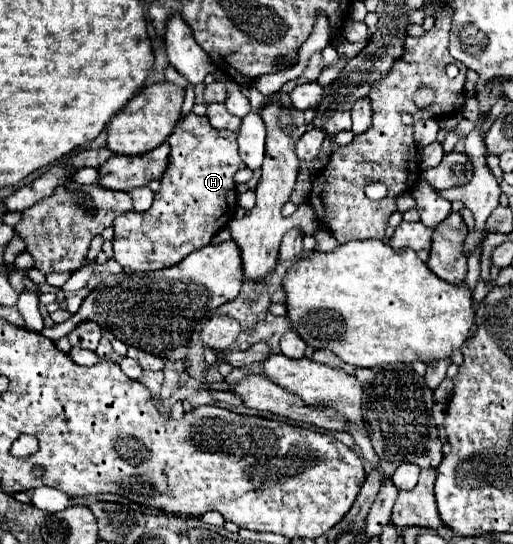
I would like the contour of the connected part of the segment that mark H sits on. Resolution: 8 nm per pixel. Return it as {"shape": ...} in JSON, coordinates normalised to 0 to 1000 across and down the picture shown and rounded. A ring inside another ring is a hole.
{"shape":[[[370,206],[343,228],[327,265],[331,298],[296,382],[285,390],[257,386],[222,404],[222,478],[257,500],[331,493],[374,460],[405,452],[413,434],[444,415],[464,379],[456,320],[480,301],[464,283],[456,243],[421,239],[402,213]]]}

